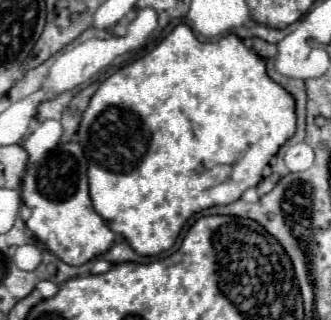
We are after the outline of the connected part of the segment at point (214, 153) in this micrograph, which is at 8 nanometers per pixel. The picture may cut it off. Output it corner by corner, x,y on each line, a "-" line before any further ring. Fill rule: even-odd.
177,25
171,31
171,35
167,35
151,53
137,59
129,67
121,67
119,71
115,71
111,77
107,77
99,85
99,89
91,97
91,101
81,117
77,137
85,151
89,195
91,195
91,203
93,203
93,209
97,211
97,215
101,215
101,219
107,223
107,227
113,233
125,237
135,253
159,255
161,251
167,251
173,247
181,227
187,223
187,219
191,215
203,211
203,209
215,207
215,205
229,205
229,203
237,201
245,189
257,187
257,183
263,177
263,169
269,165
271,157
279,151
279,147
287,139
293,137
293,133
295,133
295,99
267,75
265,61
253,49
247,49
245,43
233,33
221,37
219,41
201,43
201,41
197,41
197,37
193,35
193,31
187,25

